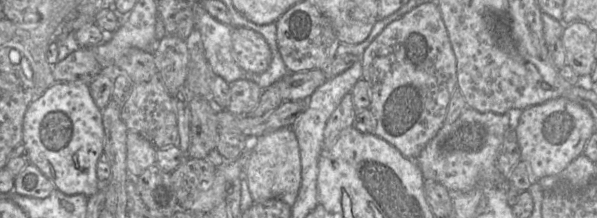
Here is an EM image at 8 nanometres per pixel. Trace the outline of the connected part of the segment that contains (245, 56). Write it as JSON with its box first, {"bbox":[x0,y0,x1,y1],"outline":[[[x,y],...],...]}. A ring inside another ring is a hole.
{"bbox":[232,27,272,73],"outline":[[[233,27],[232,48],[239,67],[245,73],[263,73],[272,60],[265,38],[245,27]]]}

